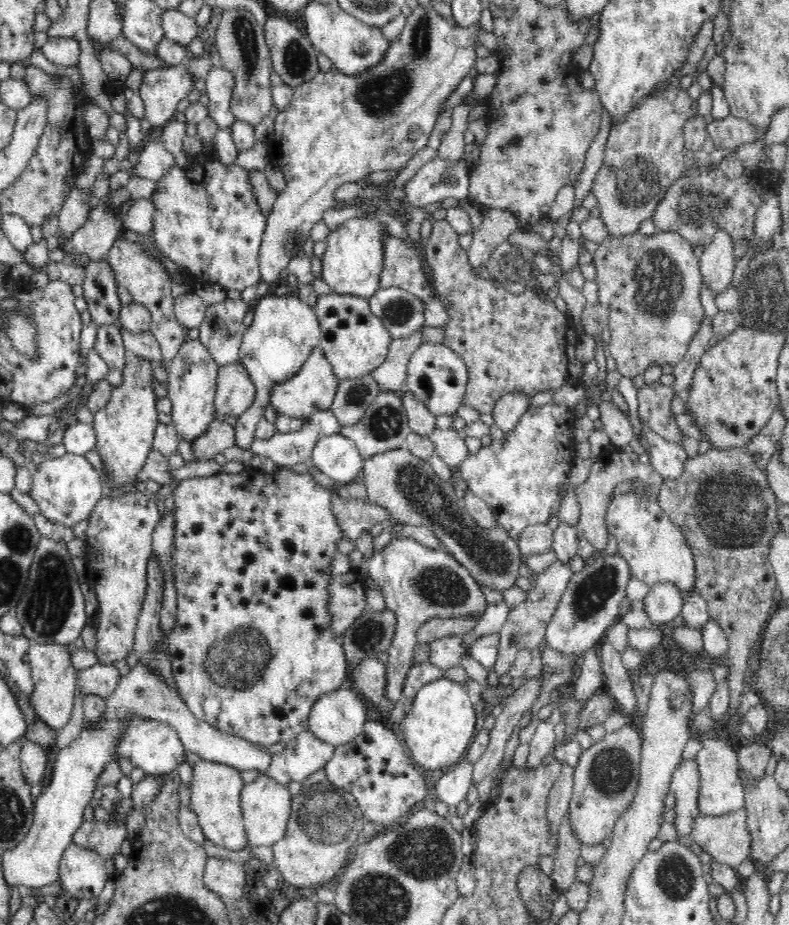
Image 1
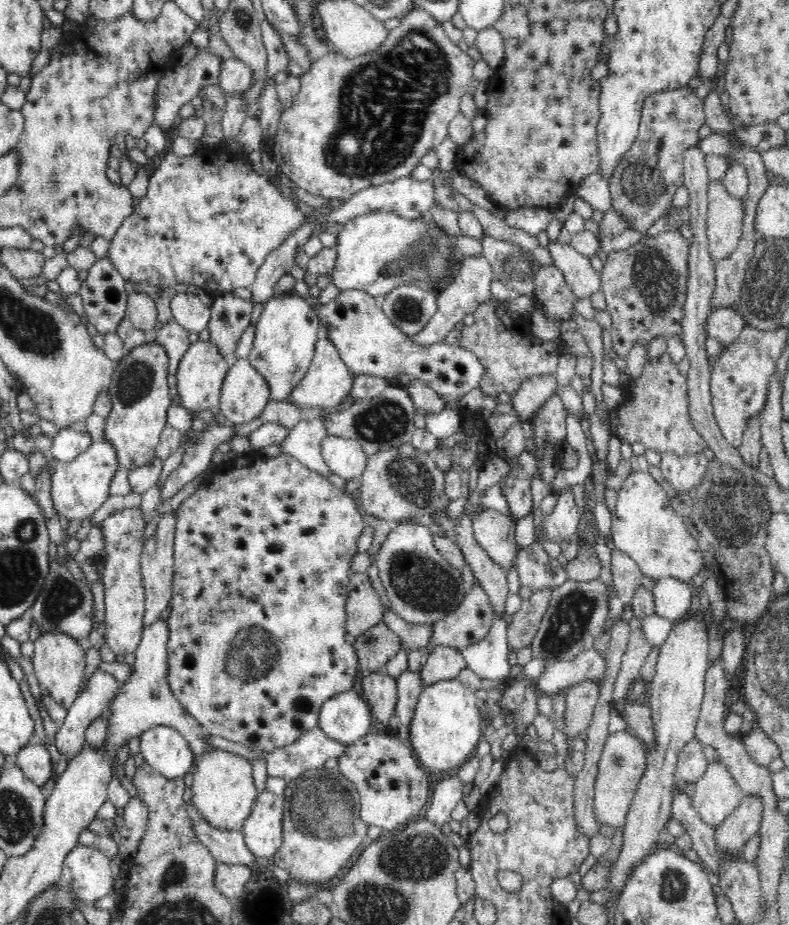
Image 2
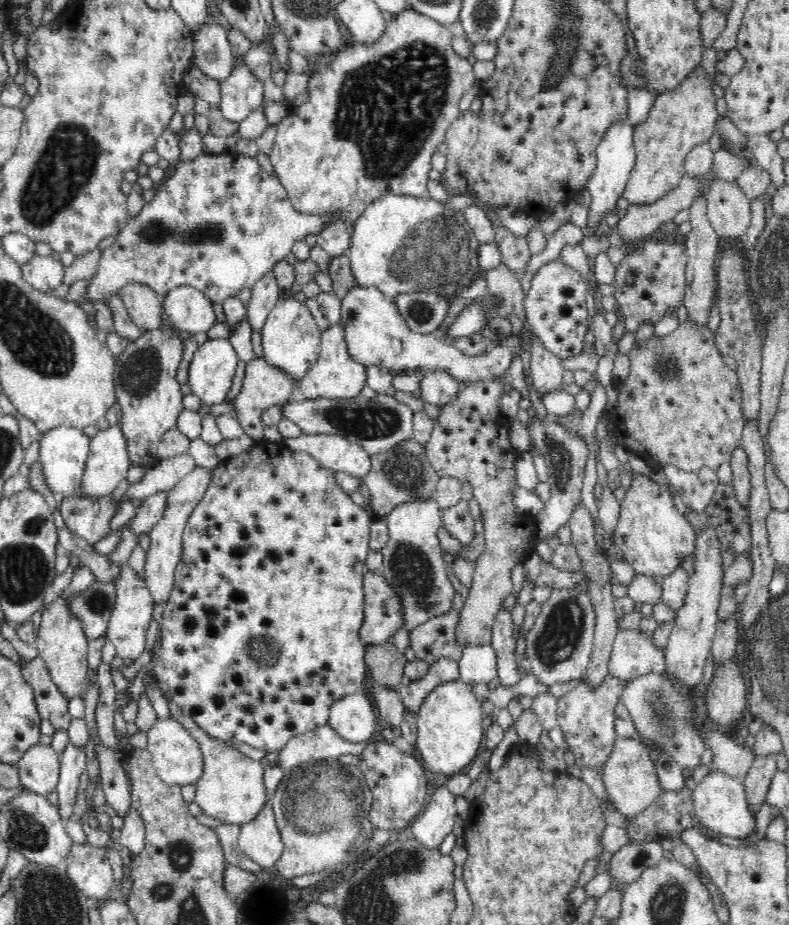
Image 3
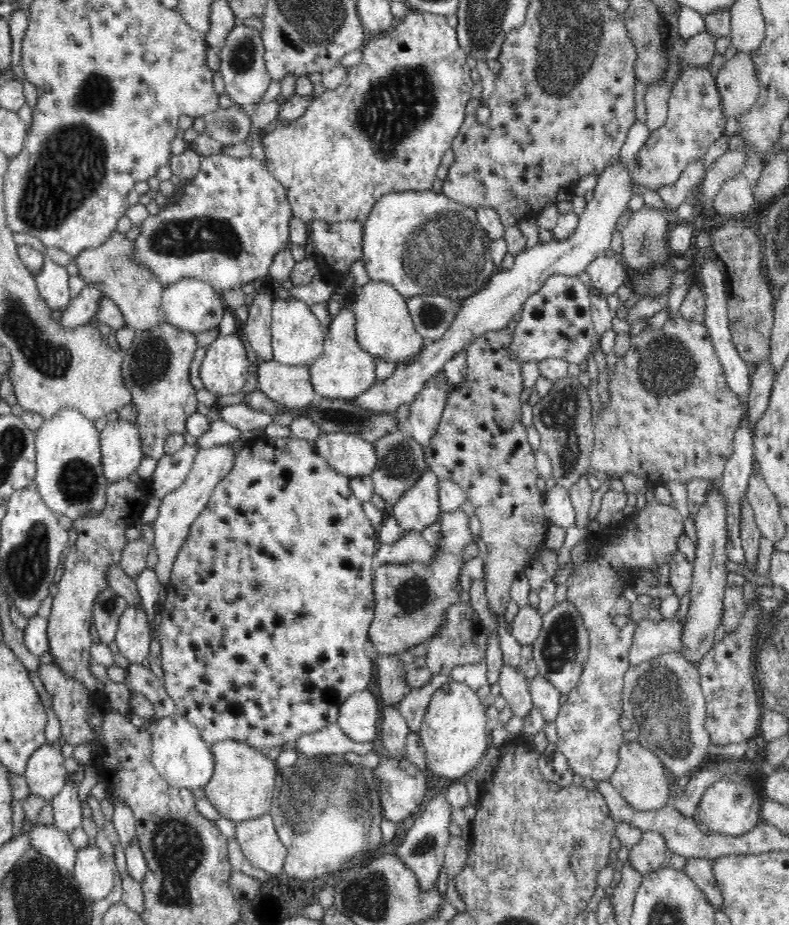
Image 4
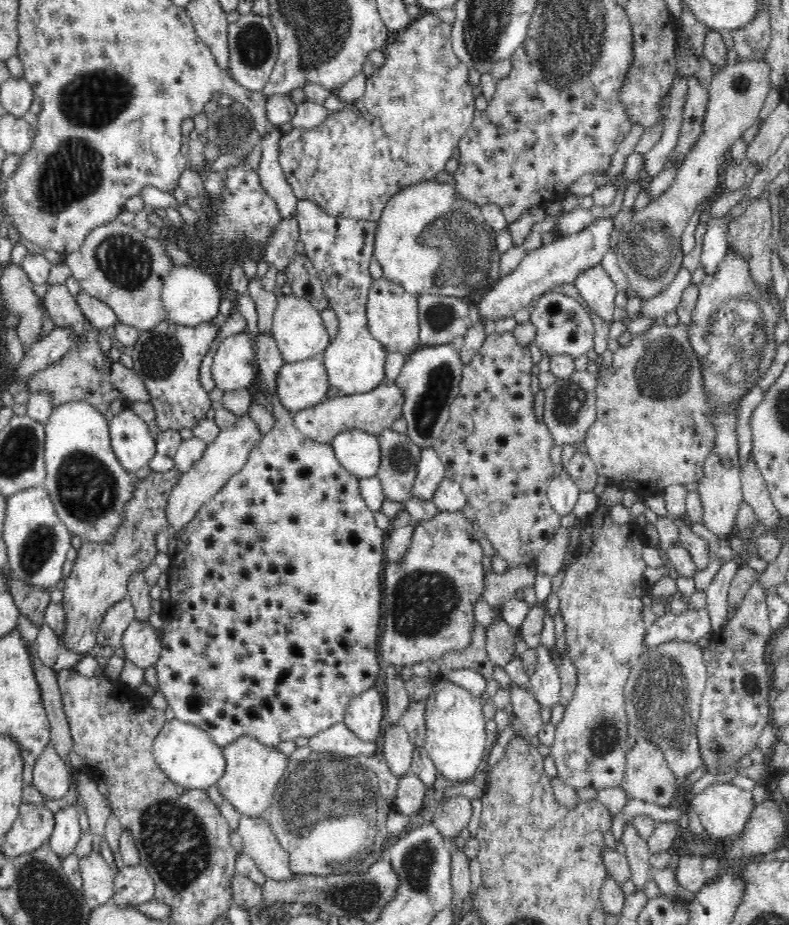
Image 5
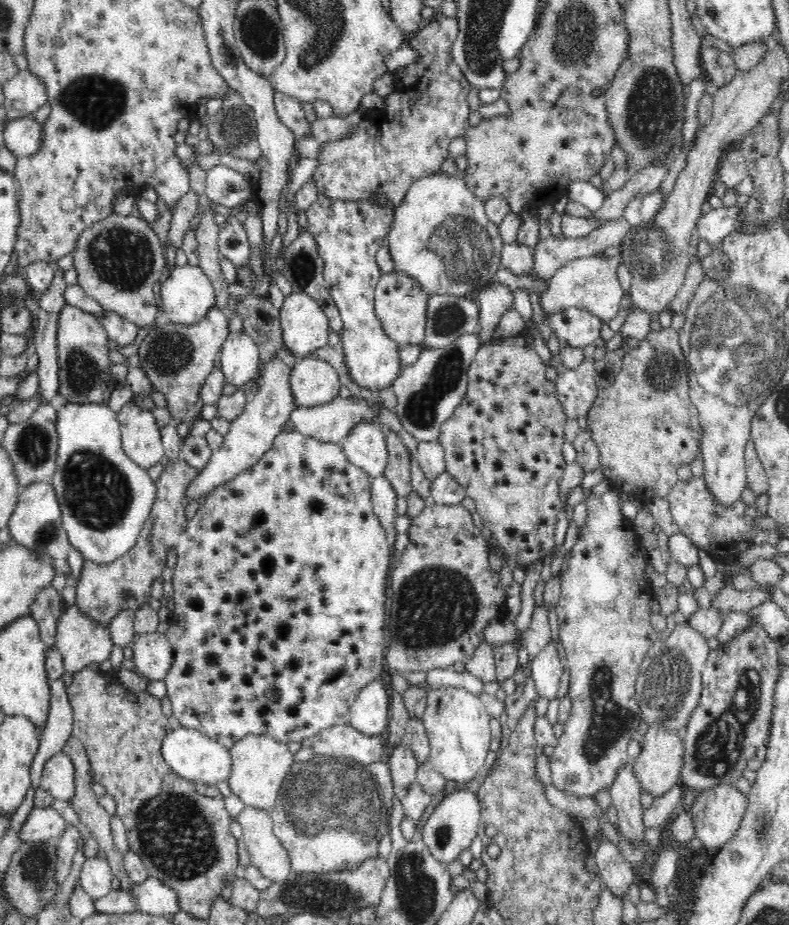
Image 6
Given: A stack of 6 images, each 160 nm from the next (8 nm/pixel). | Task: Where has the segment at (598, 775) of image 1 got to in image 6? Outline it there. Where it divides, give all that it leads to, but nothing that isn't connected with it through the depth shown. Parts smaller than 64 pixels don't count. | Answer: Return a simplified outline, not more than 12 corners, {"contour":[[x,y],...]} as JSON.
{"contour":[[649,726],[640,762],[642,790],[662,797],[680,778],[683,736]]}

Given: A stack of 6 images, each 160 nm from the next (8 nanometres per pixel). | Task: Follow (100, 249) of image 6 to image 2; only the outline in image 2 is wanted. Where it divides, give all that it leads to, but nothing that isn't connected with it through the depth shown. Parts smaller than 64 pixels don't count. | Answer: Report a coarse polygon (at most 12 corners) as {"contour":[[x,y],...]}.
{"contour":[[130,289],[126,316],[134,328],[151,334],[156,303]]}

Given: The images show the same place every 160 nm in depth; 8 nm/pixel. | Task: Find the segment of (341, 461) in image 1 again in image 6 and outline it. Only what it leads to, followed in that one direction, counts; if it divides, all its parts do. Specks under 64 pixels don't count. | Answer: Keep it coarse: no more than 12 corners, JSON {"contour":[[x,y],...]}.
{"contour":[[380,423],[358,424],[339,443],[352,465],[384,475]]}

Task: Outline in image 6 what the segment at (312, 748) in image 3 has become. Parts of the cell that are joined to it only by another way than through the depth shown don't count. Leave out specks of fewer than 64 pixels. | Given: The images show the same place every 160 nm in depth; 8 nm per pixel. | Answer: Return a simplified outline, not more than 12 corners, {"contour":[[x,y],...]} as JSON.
{"contour":[[351,724],[336,725],[311,738],[319,757],[360,764],[386,758],[388,745]]}

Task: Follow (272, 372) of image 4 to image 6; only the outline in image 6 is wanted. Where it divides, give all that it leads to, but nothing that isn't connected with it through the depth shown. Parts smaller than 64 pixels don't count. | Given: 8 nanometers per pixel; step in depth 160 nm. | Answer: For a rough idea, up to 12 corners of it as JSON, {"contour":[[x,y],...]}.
{"contour":[[304,357],[290,371],[297,406],[312,408],[340,394],[324,360]]}

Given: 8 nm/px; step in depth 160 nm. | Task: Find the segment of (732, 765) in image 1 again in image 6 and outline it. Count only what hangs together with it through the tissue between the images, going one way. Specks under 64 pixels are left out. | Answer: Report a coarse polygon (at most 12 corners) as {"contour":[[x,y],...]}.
{"contour":[[700,791],[689,810],[702,848],[720,851],[740,829],[747,796]]}

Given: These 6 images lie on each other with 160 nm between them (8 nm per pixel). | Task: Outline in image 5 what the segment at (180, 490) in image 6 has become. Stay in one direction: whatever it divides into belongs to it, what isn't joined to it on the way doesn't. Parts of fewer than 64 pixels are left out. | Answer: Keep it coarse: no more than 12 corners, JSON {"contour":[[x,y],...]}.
{"contour":[[176,469],[134,479],[111,541],[64,577],[60,643],[97,649],[104,614],[156,556]]}

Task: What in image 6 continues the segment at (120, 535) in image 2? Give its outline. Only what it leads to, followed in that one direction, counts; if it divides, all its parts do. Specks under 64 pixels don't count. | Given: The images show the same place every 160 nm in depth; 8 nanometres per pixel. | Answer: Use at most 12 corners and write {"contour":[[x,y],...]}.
{"contour":[[166,634],[133,636],[135,670],[164,679],[173,660]]}

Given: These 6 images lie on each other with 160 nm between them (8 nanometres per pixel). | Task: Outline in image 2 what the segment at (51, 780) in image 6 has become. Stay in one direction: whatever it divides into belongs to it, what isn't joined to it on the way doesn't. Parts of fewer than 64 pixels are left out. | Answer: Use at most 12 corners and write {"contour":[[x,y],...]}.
{"contour":[[43,744],[27,745],[16,762],[36,785],[51,776],[51,760]]}

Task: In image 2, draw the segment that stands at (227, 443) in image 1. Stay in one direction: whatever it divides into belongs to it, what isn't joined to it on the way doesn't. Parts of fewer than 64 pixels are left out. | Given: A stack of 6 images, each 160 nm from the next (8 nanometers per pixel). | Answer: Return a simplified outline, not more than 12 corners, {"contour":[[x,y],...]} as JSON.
{"contour":[[262,418],[209,427],[161,486],[160,502],[205,472],[213,452],[234,435],[248,437]]}

